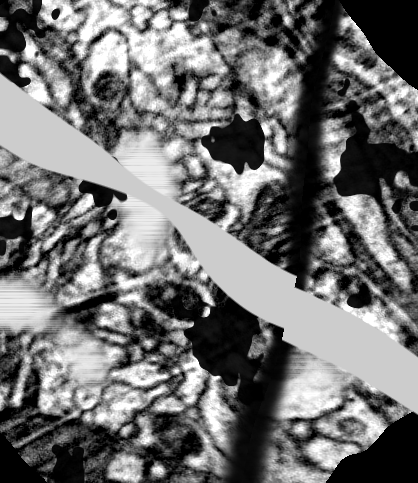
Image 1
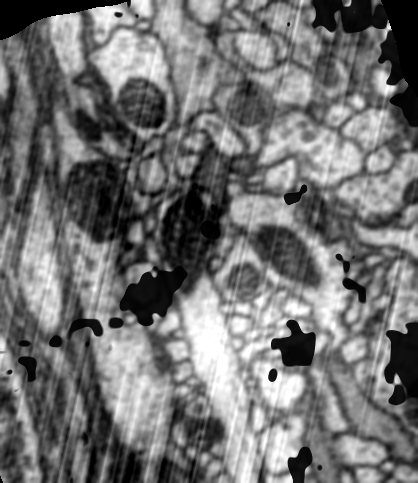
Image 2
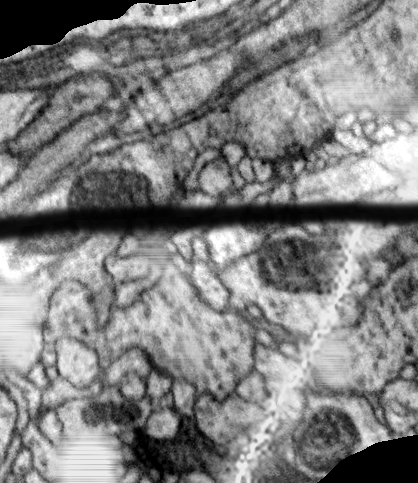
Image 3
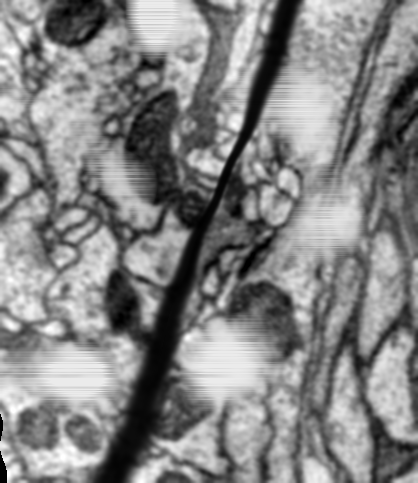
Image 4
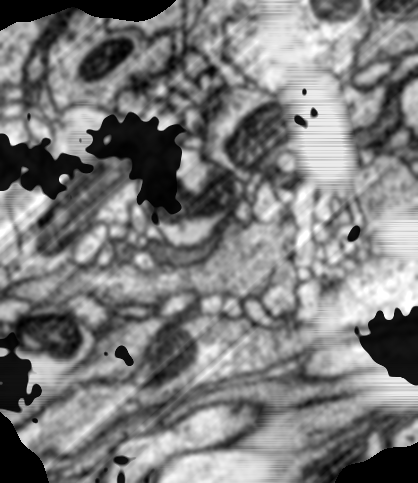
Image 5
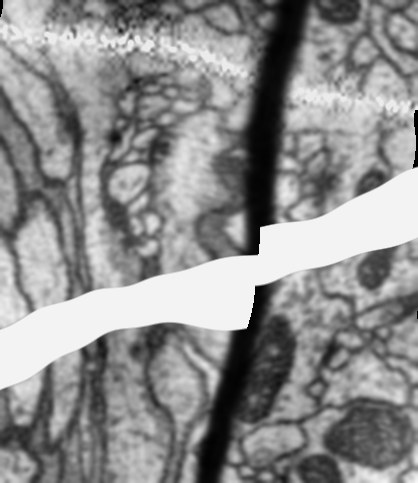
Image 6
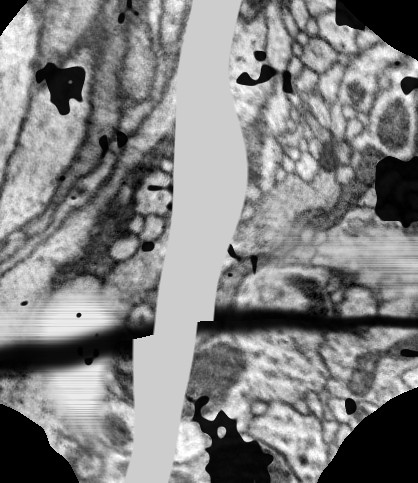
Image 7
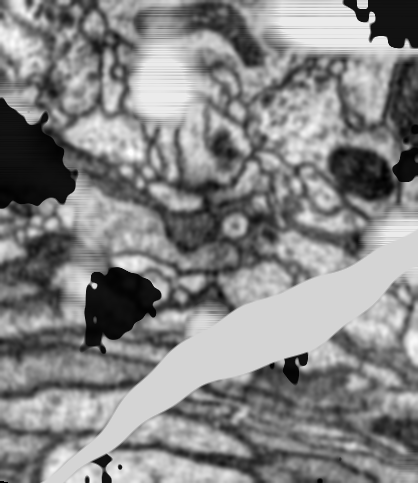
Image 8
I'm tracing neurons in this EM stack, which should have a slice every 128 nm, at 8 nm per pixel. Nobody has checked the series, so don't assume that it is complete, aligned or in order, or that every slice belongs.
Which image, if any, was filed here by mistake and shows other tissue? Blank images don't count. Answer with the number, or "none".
none

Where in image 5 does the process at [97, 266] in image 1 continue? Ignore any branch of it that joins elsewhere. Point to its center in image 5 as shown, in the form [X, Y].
[267, 208]

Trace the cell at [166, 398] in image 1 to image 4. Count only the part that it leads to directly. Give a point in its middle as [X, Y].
[56, 329]

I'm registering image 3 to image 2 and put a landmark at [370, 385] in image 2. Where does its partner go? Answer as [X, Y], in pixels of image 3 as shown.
[413, 267]

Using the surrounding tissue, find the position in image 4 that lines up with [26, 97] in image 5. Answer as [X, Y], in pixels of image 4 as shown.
[17, 343]

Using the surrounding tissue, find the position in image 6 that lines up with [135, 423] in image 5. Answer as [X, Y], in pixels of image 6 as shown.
[103, 421]

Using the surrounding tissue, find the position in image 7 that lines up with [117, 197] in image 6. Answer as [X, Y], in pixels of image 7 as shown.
[142, 189]

